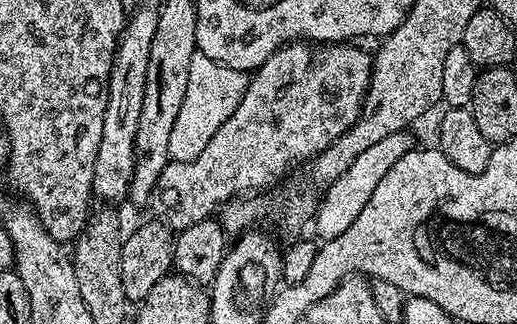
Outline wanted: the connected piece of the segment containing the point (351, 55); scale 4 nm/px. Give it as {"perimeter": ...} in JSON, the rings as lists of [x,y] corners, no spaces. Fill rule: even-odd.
{"perimeter":[[[297,40],[288,43],[287,46],[281,46],[279,50],[274,51],[270,57],[265,60],[261,66],[248,79],[248,87],[242,96],[242,100],[238,104],[238,108],[234,108],[234,112],[230,116],[230,120],[226,120],[226,124],[222,124],[222,128],[218,128],[218,132],[214,132],[214,136],[210,136],[210,144],[206,144],[206,148],[202,148],[202,152],[198,152],[198,156],[193,162],[173,162],[169,161],[168,167],[162,172],[162,176],[158,176],[158,184],[156,185],[156,193],[154,202],[158,213],[159,221],[163,222],[169,230],[179,232],[190,228],[190,224],[198,224],[198,220],[206,220],[213,217],[220,210],[225,202],[232,199],[239,199],[241,196],[247,195],[247,190],[260,190],[263,186],[268,186],[272,182],[275,174],[280,174],[283,170],[291,168],[295,162],[301,164],[307,163],[316,154],[321,154],[326,148],[330,148],[330,144],[334,144],[334,140],[338,140],[338,136],[342,136],[349,130],[354,123],[360,119],[360,110],[364,106],[364,97],[368,91],[370,84],[370,76],[372,75],[372,59],[373,55],[368,54],[364,50],[359,50],[356,44],[324,44],[319,48],[313,49],[311,45],[305,44],[303,41]]]}

